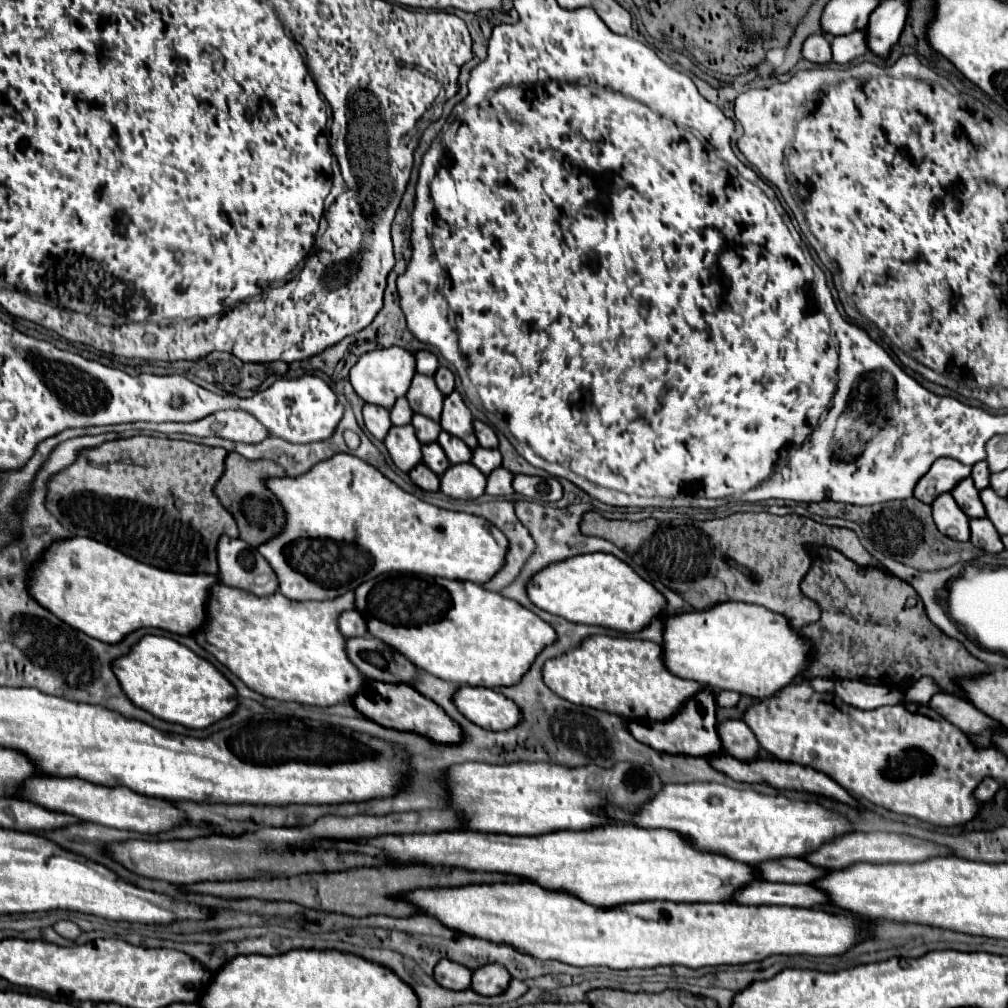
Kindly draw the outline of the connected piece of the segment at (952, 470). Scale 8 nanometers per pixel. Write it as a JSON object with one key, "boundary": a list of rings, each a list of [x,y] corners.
{"boundary":[[[950,457],[936,459],[930,471],[918,481],[914,489],[914,497],[930,505],[938,495],[952,491],[970,473],[972,473],[972,467],[962,465],[956,459],[950,459]]]}

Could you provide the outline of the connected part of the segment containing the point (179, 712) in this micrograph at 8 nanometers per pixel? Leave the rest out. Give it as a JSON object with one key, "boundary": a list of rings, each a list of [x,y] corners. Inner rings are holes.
{"boundary":[[[146,635],[130,655],[114,661],[114,673],[130,701],[158,719],[180,723],[190,729],[206,729],[232,715],[238,707],[234,685],[206,659],[170,637]]]}

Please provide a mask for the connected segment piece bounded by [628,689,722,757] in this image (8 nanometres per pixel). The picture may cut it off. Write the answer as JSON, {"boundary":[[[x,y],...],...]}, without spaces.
{"boundary":[[[704,689],[696,697],[692,697],[678,715],[668,721],[648,721],[648,719],[632,719],[628,721],[630,733],[642,741],[644,745],[652,747],[658,753],[668,755],[692,755],[692,757],[714,757],[722,753],[722,741],[716,731],[716,703],[712,689]]]}

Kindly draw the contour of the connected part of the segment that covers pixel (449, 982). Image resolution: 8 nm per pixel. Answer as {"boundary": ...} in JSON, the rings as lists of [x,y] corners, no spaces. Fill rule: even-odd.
{"boundary":[[[442,959],[436,969],[434,969],[434,979],[446,987],[446,989],[454,989],[454,991],[464,991],[470,987],[472,983],[472,971],[456,961],[450,959]]]}

